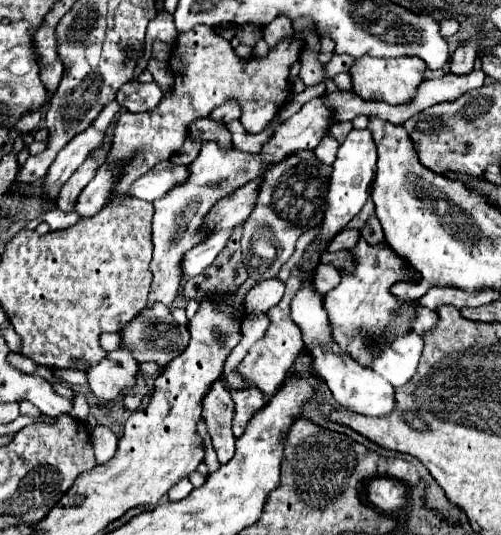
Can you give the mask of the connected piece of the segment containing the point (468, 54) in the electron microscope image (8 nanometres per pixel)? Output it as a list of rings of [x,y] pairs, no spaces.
[[[471,37],[467,41],[461,41],[455,49],[455,53],[451,55],[451,73],[457,75],[465,75],[473,71],[473,63],[479,51],[479,39]]]

